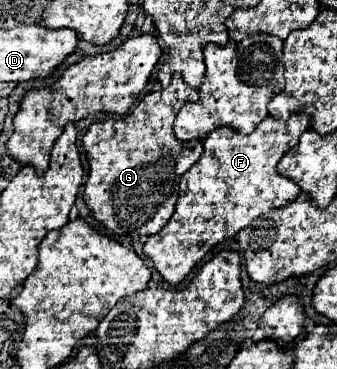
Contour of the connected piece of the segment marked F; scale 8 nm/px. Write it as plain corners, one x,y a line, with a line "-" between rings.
294,113
288,121
272,119
268,115
250,135
242,135
230,127
218,127
204,139
204,153
202,157
180,177
180,191
178,191
178,203
176,211
170,217
170,221
162,227
160,233
150,235
144,243
144,253
154,261
154,267
162,275
162,279
170,285
178,285
192,269
194,265
206,257
208,251
214,249
216,243
222,243
228,237
234,237
242,227
248,227
256,217
266,213
272,207
282,207
288,201
294,201
300,193
300,187
288,179
282,177
276,171
278,161
282,155
298,143
298,137
310,129
310,115
306,113

